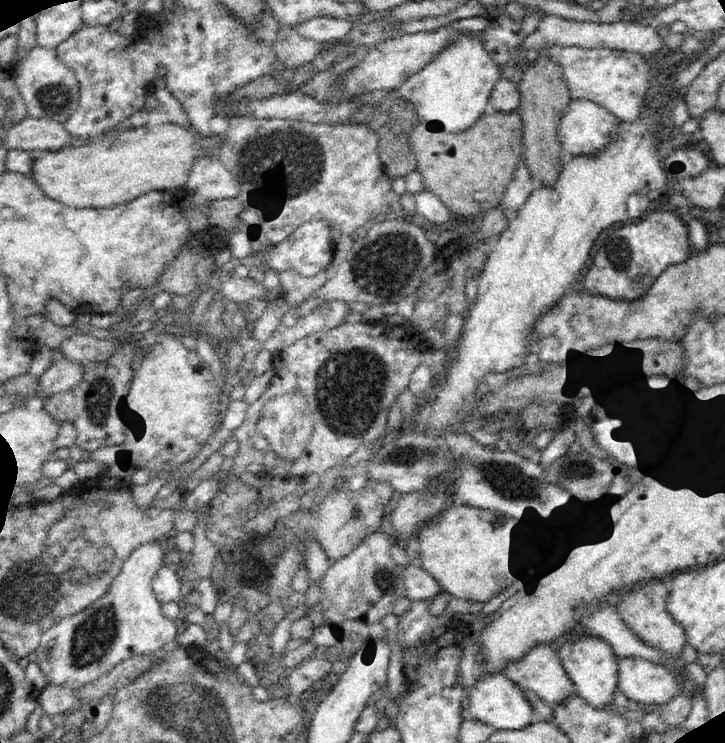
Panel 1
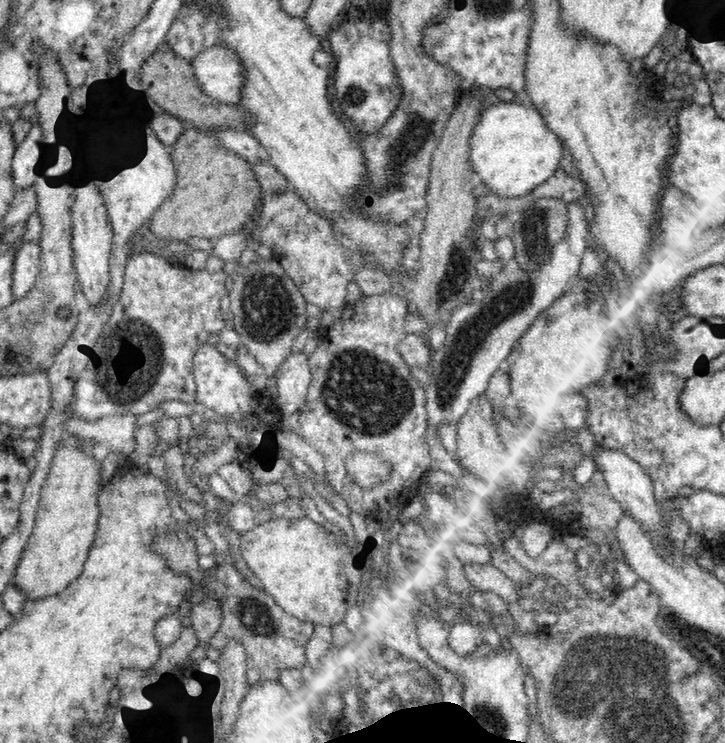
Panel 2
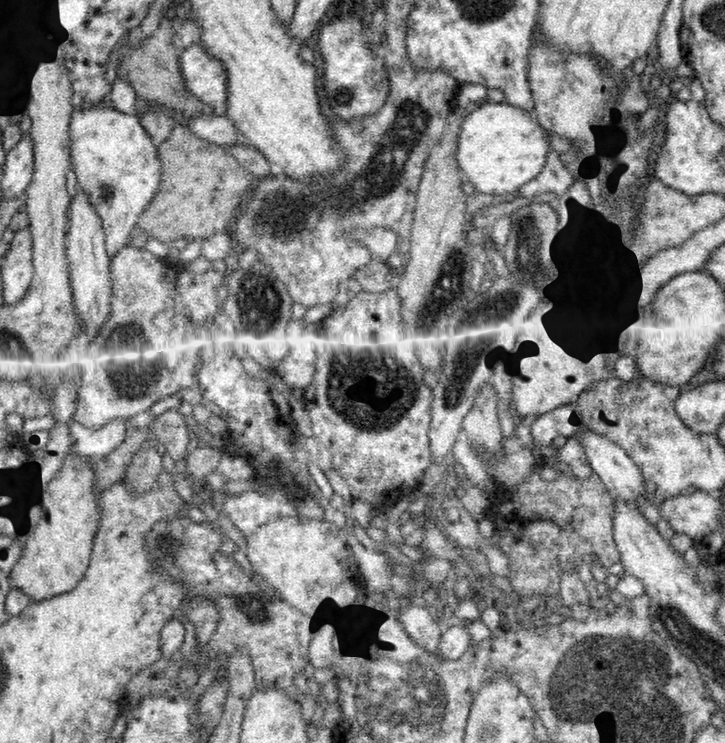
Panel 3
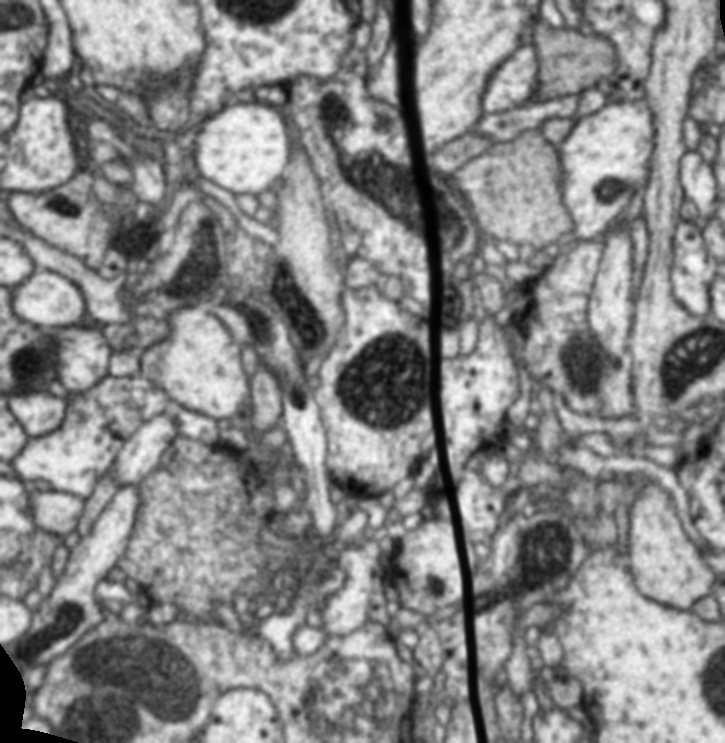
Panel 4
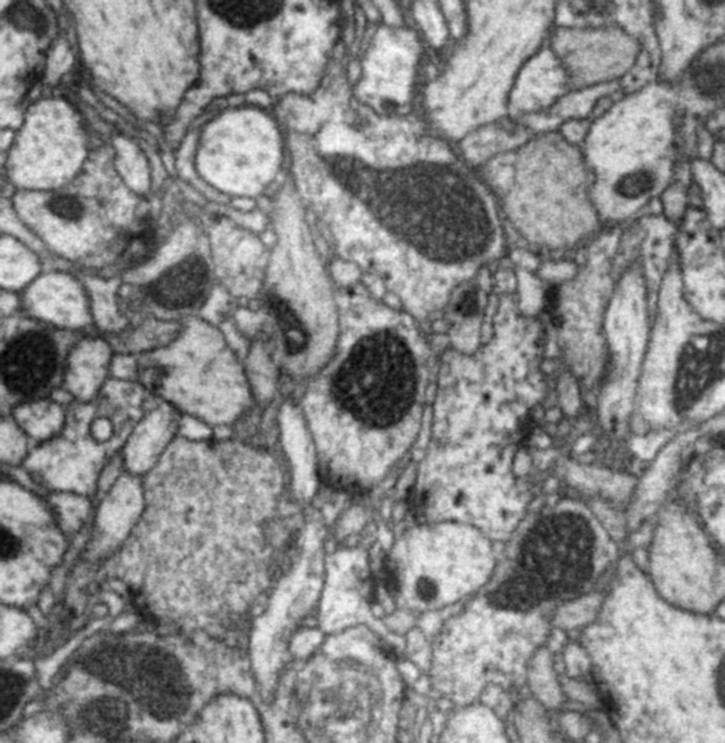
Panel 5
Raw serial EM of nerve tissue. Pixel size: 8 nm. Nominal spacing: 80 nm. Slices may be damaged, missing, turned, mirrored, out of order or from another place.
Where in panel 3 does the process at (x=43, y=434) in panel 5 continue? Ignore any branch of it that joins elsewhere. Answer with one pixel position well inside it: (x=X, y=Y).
(x=702, y=410)

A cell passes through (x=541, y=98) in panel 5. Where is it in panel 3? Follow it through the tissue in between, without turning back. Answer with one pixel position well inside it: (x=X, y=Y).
(x=204, y=75)

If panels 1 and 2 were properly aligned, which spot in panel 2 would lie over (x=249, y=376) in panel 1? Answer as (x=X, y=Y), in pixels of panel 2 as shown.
(x=314, y=480)

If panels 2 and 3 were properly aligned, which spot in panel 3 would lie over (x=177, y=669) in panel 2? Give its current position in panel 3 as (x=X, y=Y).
(x=186, y=665)

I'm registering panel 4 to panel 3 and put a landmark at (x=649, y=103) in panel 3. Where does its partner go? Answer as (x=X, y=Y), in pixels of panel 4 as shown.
(x=72, y=103)

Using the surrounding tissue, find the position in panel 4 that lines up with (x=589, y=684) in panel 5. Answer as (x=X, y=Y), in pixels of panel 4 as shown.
(x=571, y=687)

